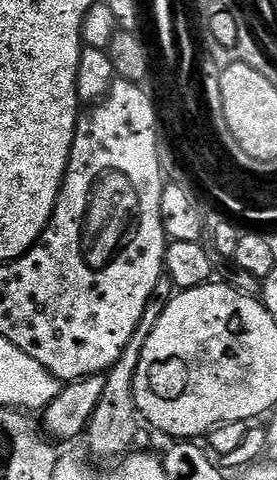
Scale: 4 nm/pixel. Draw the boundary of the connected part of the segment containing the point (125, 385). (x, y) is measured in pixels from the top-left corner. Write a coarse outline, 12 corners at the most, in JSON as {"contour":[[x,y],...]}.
{"contour":[[163,274],[105,373],[104,394],[84,433],[95,461],[135,447],[134,379],[140,354],[175,291]]}

